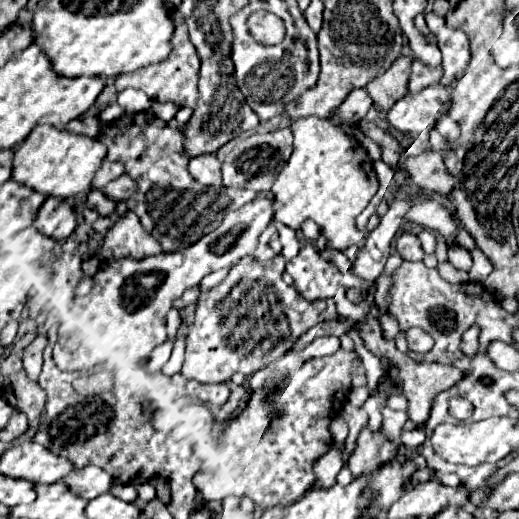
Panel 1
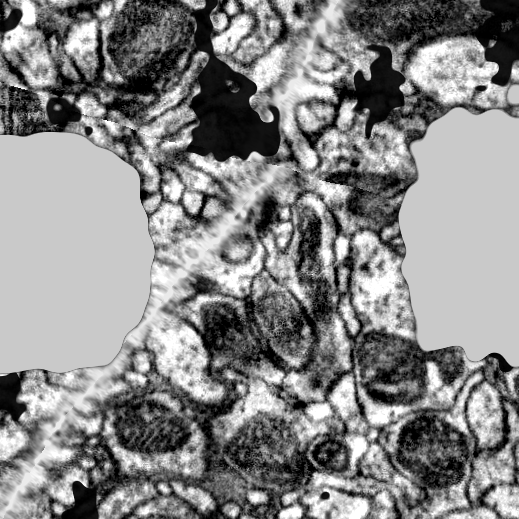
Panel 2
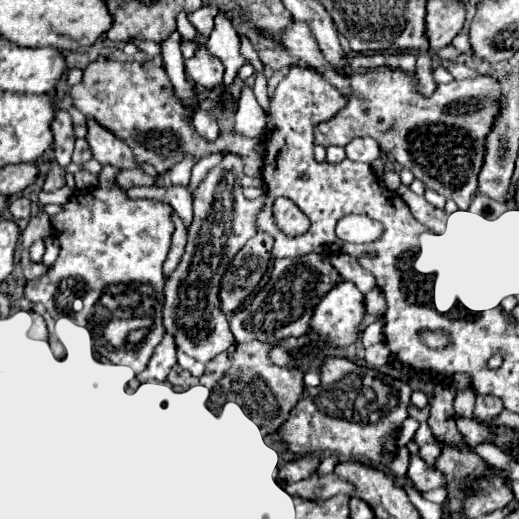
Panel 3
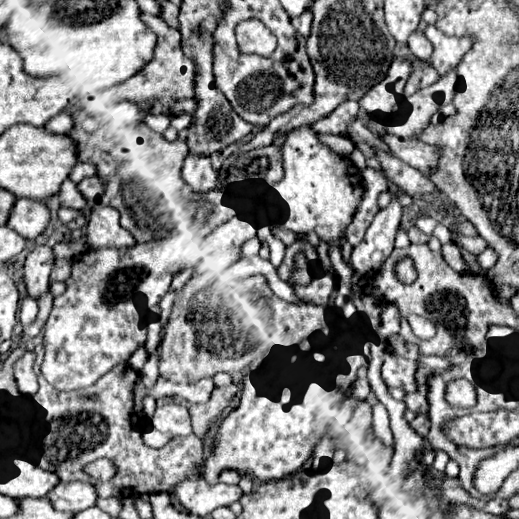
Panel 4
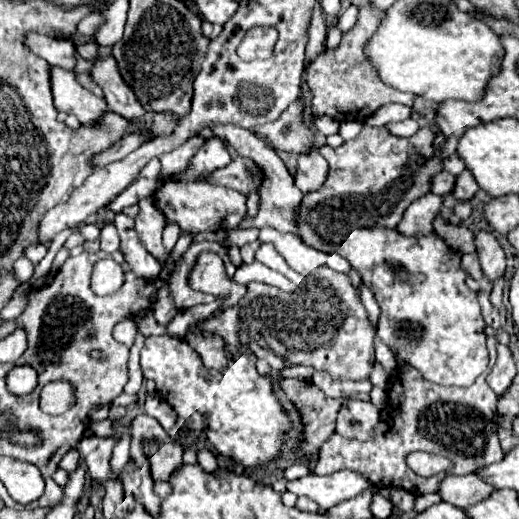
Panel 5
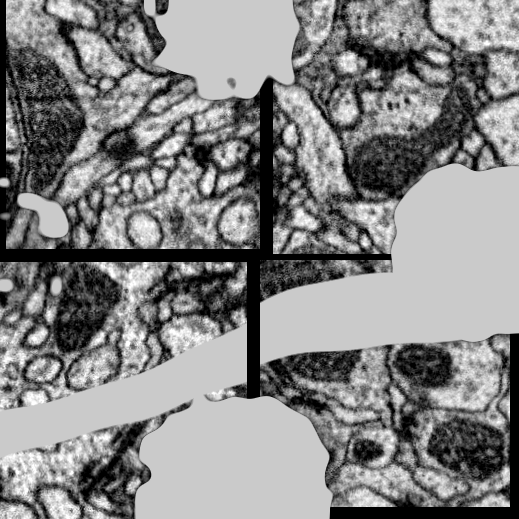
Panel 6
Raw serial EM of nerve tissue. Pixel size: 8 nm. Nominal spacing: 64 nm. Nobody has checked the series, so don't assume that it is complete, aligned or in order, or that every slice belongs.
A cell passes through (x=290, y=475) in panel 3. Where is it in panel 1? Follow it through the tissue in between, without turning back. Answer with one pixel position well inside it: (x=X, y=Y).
(x=326, y=468)

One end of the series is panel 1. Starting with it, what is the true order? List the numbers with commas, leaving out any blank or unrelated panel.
1, 4, 5, 6, 2, 3

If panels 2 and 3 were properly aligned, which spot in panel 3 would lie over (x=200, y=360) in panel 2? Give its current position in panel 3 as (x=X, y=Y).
(x=316, y=328)

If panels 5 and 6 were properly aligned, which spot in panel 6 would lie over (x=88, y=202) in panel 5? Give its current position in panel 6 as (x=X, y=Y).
(x=120, y=153)

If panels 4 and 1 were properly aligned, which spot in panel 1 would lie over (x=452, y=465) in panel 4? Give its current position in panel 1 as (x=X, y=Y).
(x=447, y=478)

